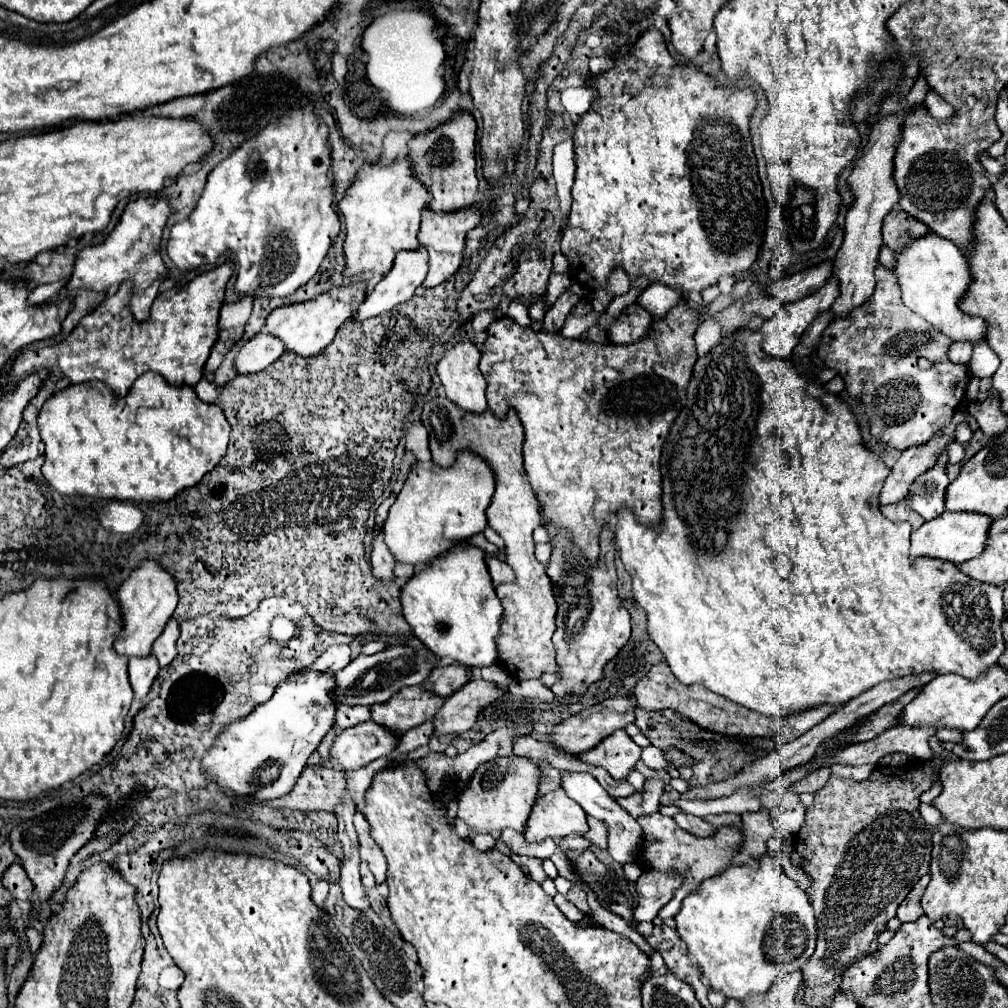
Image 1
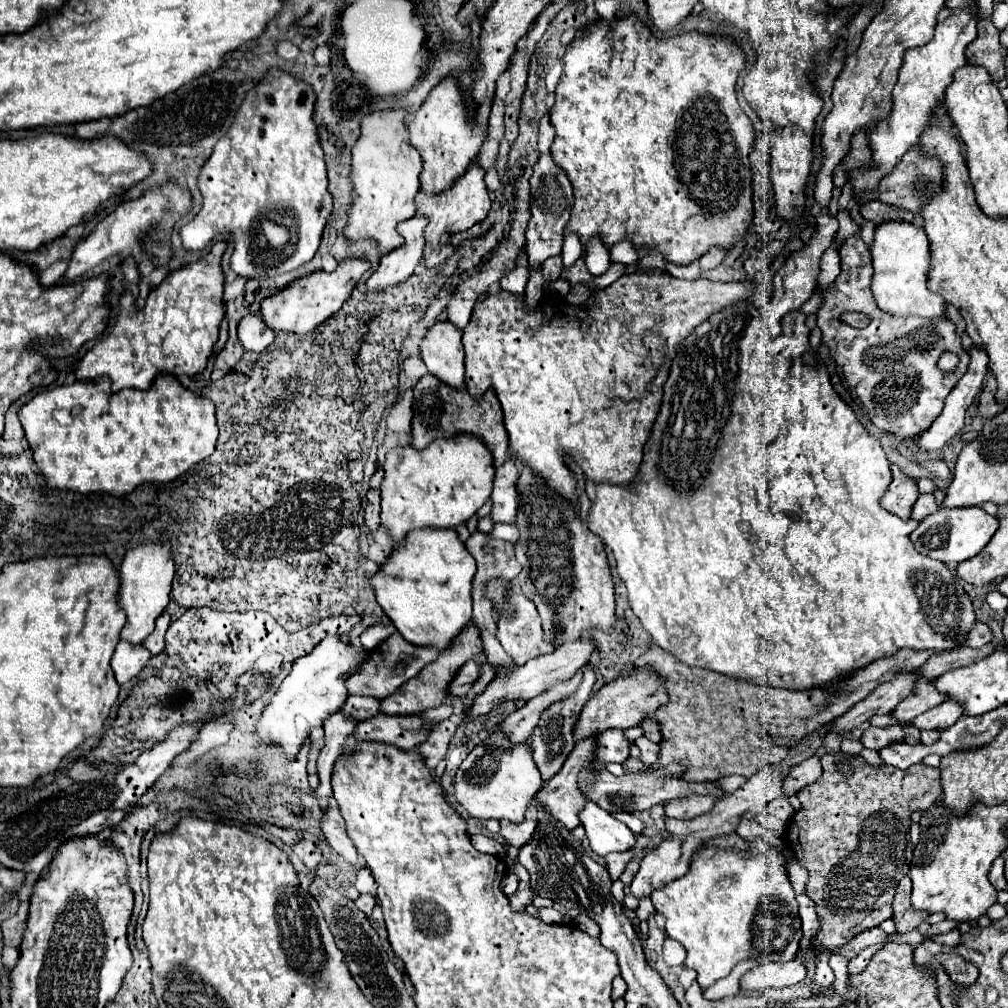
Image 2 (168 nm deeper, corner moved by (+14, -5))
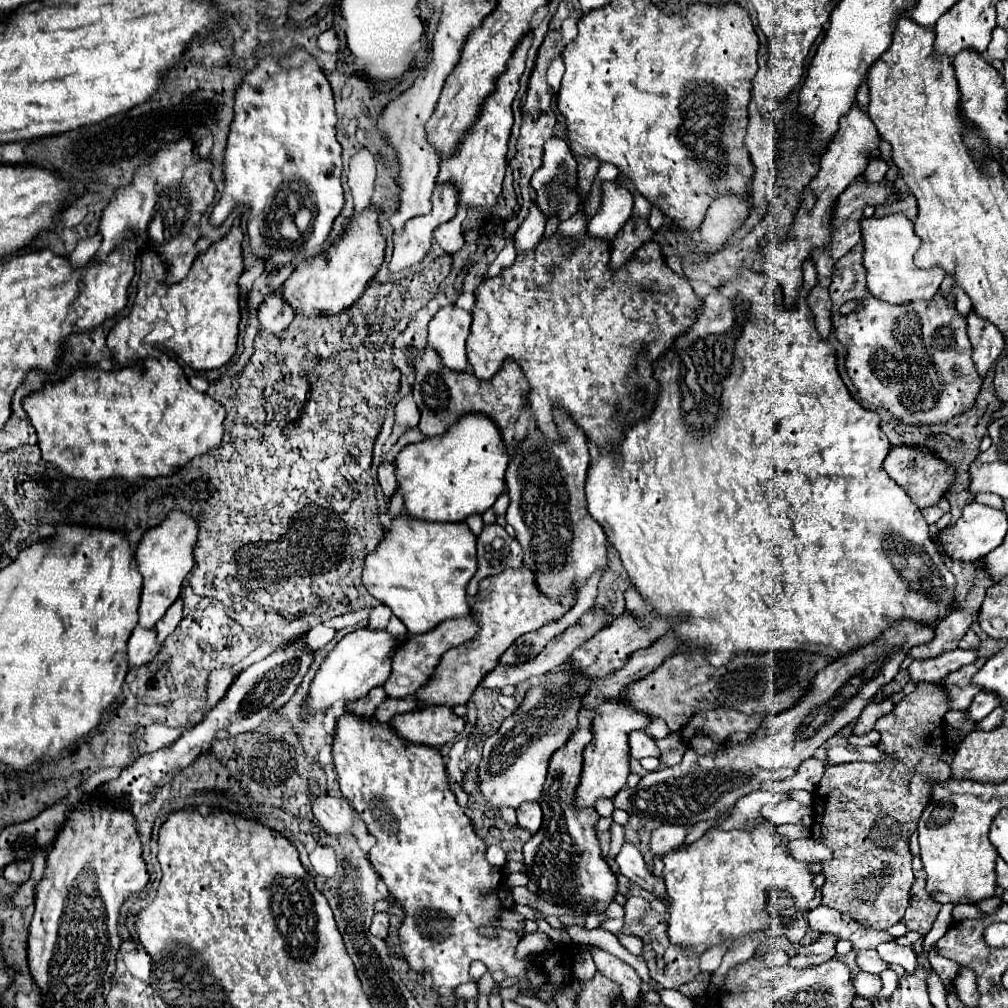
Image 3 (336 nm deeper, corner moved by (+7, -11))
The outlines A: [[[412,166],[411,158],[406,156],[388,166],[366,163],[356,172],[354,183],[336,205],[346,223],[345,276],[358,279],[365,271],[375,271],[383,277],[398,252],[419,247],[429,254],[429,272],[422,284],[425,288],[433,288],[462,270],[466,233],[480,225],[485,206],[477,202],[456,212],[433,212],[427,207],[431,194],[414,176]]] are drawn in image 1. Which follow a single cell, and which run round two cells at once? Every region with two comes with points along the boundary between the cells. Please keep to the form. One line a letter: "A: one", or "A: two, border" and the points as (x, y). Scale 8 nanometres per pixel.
A: two, border (426, 207), (422, 209), (417, 234), (417, 239), (421, 246)

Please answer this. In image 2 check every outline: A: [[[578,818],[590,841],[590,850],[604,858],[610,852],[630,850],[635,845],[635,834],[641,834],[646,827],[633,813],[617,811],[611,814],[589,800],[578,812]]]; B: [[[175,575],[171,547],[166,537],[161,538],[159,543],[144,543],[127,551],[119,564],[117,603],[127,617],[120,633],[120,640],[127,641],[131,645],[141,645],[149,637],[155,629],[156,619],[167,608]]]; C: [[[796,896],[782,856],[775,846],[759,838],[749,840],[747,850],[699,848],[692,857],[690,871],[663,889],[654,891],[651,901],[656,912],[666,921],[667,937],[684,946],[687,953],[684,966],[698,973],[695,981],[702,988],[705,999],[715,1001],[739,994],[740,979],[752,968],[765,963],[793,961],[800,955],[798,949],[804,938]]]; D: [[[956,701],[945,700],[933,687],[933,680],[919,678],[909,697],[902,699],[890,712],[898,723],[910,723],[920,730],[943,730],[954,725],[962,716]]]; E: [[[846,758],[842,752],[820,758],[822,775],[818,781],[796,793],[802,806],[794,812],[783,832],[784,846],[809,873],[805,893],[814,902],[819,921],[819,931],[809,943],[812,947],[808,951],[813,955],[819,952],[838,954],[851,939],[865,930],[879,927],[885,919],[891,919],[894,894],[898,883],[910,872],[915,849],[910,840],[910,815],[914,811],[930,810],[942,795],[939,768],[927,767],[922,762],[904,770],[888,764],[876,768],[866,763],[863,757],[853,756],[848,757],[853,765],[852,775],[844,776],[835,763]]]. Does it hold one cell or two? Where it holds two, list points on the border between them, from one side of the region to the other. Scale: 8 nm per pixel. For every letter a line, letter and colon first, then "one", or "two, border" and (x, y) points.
A: two, border (613, 814), (614, 817), (635, 833)
B: one
C: two, border (755, 966), (754, 959), (740, 960), (725, 976), (718, 978), (703, 990)
D: two, border (944, 700), (936, 706), (921, 712), (911, 723)
E: one

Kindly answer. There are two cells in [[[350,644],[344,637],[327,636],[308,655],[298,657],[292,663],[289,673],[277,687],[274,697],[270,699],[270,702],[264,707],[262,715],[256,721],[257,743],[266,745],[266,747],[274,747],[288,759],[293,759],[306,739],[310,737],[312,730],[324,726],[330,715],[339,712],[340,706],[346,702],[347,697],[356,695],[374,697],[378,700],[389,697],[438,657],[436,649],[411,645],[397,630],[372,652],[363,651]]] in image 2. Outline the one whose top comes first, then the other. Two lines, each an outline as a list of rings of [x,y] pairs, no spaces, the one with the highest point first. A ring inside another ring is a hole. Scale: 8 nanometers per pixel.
[[[396,630],[377,649],[373,649],[367,657],[360,661],[356,670],[346,678],[345,687],[349,696],[374,697],[382,700],[384,697],[389,697],[392,693],[397,692],[398,688],[401,688],[402,685],[437,657],[438,652],[436,652],[436,649],[411,645]]]
[[[327,636],[308,655],[298,657],[292,663],[289,673],[256,721],[257,743],[274,747],[288,759],[293,759],[312,730],[324,726],[330,715],[339,712],[340,706],[349,697],[346,678],[369,655],[368,651],[350,644],[344,637]]]

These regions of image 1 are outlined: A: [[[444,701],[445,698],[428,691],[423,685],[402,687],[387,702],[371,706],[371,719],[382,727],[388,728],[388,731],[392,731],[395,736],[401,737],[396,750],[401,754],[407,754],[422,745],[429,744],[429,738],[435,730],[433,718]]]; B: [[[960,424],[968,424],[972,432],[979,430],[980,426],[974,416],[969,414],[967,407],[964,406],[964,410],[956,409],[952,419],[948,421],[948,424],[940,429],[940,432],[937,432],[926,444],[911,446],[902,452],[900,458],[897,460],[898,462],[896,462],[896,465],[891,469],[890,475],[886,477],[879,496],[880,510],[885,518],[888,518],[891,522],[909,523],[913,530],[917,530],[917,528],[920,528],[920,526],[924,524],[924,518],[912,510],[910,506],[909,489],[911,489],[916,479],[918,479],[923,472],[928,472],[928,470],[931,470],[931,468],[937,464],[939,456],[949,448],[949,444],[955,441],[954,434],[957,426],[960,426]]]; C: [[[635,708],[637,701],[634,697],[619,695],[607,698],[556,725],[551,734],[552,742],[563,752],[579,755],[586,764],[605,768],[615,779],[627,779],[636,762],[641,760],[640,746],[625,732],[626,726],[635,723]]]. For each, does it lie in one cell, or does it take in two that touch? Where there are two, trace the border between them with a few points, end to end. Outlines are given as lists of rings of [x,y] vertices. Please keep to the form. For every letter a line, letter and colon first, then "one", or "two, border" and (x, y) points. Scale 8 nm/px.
A: two, border (432, 721), (427, 720), (411, 727), (401, 737)
B: two, border (908, 495), (906, 494), (901, 499), (890, 503), (880, 504)
C: two, border (624, 729), (615, 729), (596, 745), (578, 754)

